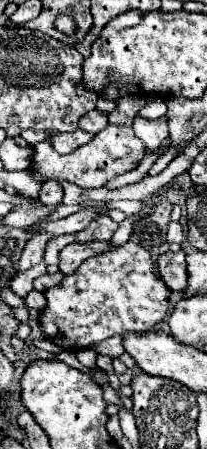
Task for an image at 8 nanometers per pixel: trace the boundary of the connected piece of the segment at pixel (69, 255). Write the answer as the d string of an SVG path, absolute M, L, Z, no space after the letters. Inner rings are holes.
M108 240L108 242L78 242L78 244L68 244L60 250L60 272L62 274L72 274L82 260L90 258L90 256L98 256L102 252L114 250L116 246Z

